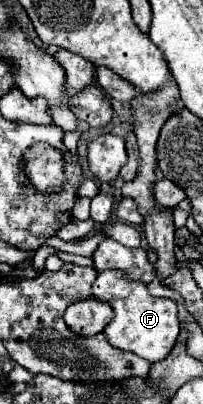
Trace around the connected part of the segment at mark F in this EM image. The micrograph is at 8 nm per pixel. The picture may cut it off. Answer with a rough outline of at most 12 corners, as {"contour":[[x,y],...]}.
{"contour":[[104,270],[92,284],[112,306],[106,340],[160,362],[180,332],[174,300]]}

